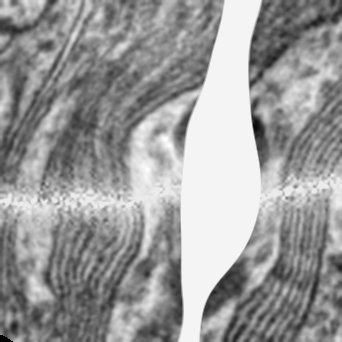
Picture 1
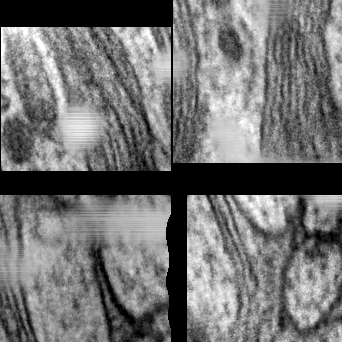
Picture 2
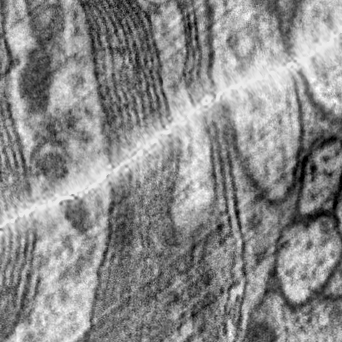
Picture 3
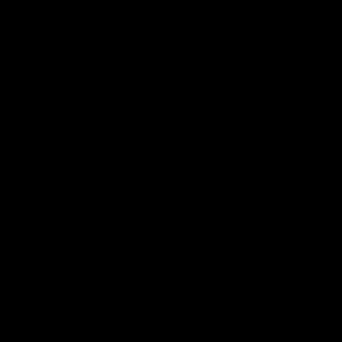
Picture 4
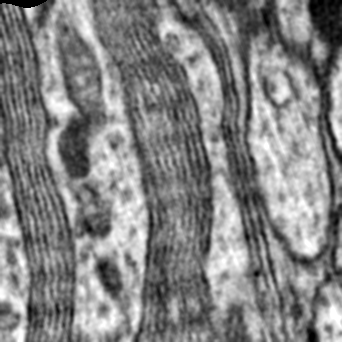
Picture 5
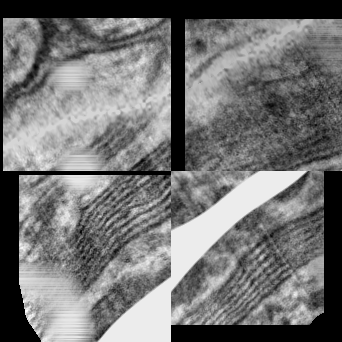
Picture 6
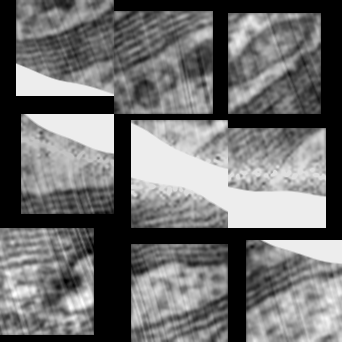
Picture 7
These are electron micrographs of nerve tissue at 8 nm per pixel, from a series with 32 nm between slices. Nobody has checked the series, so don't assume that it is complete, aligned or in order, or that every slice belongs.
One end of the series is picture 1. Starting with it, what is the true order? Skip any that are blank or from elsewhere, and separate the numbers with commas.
1, 6, 3, 5, 7, 2

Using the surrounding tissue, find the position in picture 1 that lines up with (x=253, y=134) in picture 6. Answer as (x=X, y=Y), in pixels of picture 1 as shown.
(x=104, y=103)

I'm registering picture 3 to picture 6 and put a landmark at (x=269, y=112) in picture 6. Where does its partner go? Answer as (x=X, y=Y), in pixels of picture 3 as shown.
(x=168, y=227)

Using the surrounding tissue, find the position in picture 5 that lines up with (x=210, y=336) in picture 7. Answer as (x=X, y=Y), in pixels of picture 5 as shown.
(x=276, y=241)

